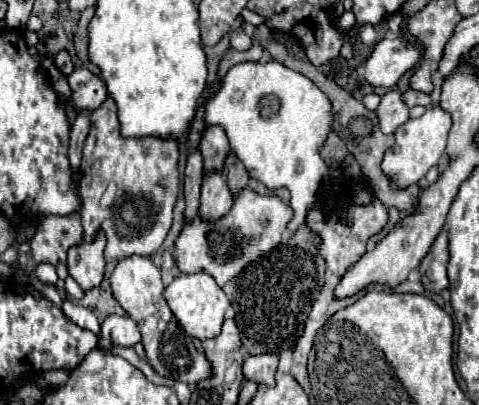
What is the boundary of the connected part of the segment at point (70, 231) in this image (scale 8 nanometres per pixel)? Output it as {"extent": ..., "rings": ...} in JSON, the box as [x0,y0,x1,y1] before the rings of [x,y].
{"extent":[32,212,82,264],"rings":[[[72,212],[66,216],[46,216],[34,238],[32,238],[32,256],[36,262],[58,264],[66,262],[66,252],[76,240],[82,238],[80,214]]]}

